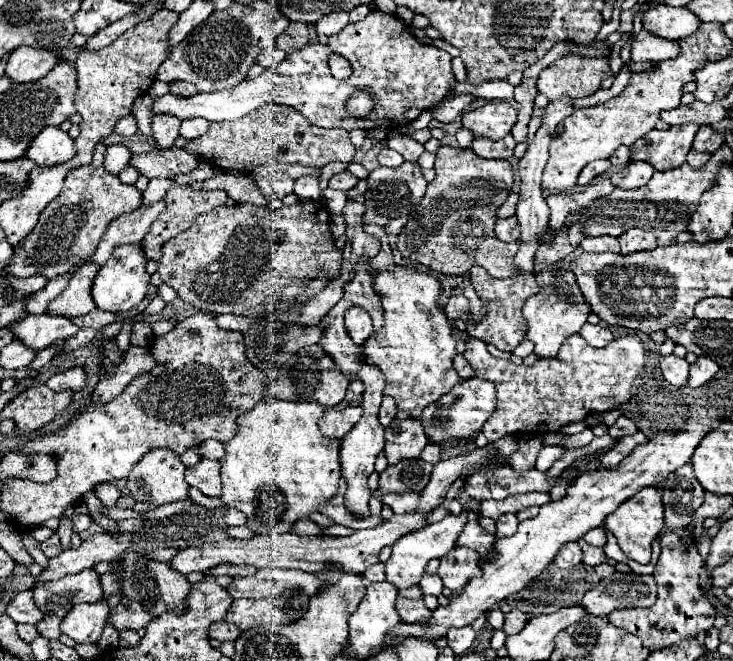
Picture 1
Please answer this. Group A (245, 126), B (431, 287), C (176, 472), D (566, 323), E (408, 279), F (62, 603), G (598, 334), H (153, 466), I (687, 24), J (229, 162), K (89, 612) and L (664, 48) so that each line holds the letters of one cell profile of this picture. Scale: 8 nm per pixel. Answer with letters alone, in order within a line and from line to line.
A J
B E
C H
D
F
G
I
K
L

